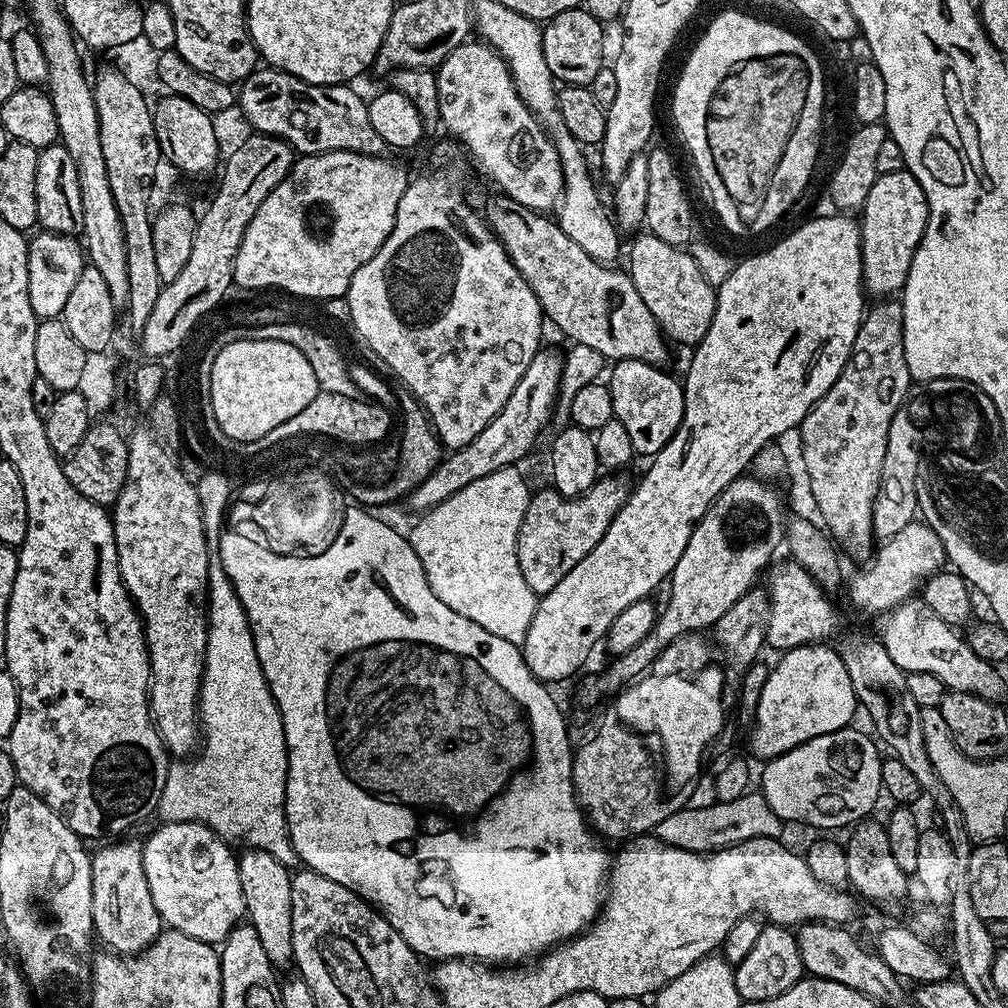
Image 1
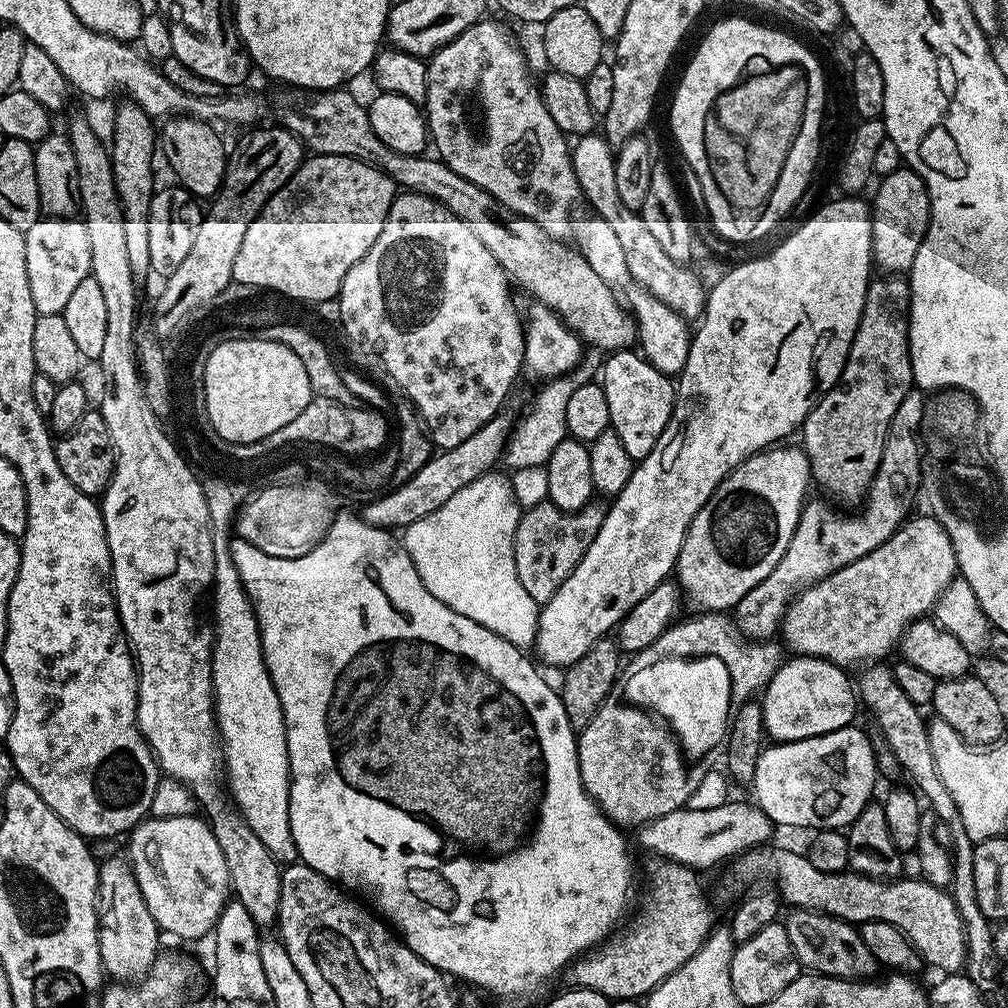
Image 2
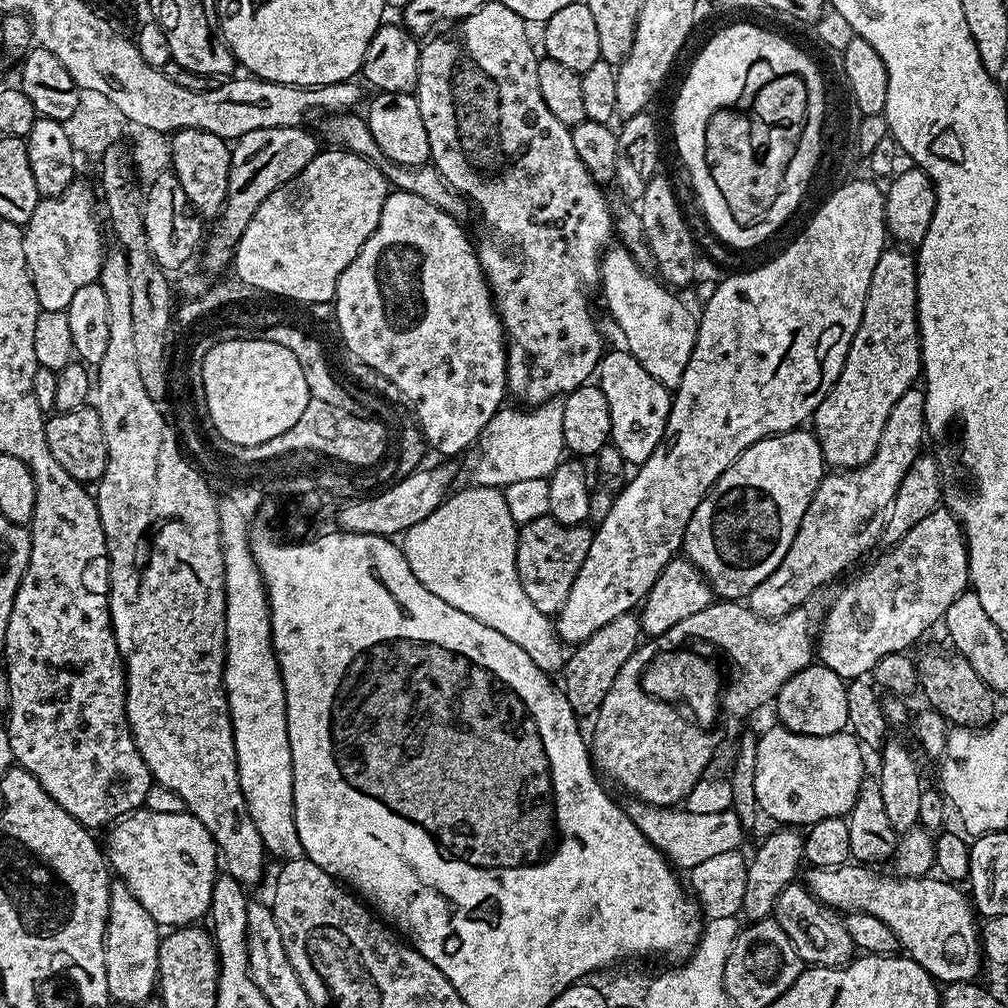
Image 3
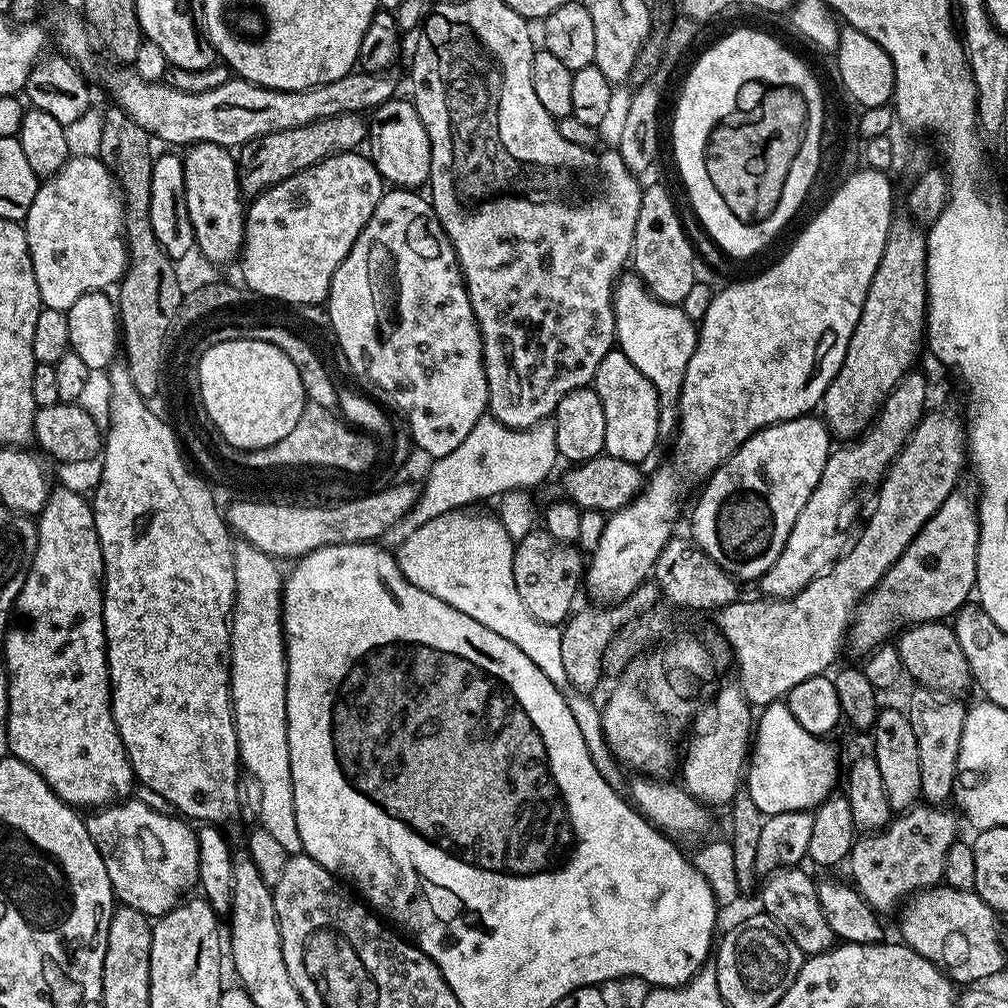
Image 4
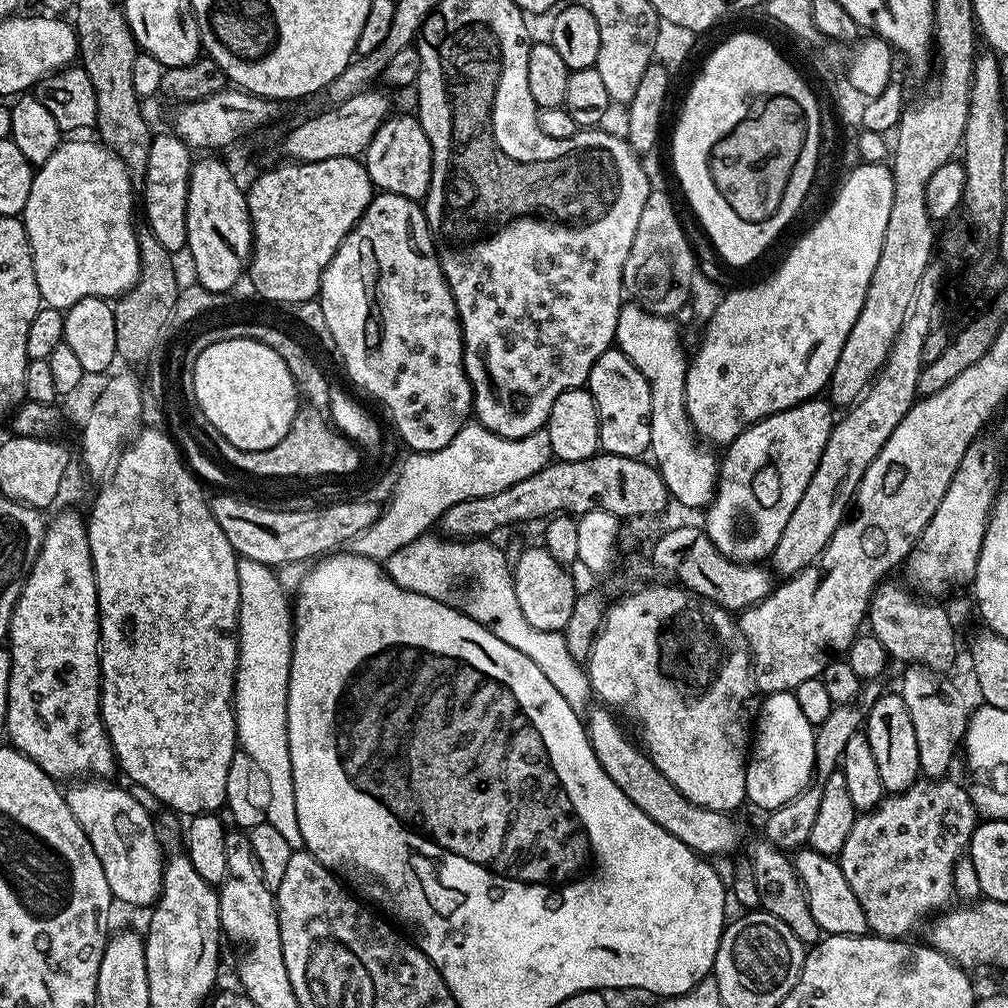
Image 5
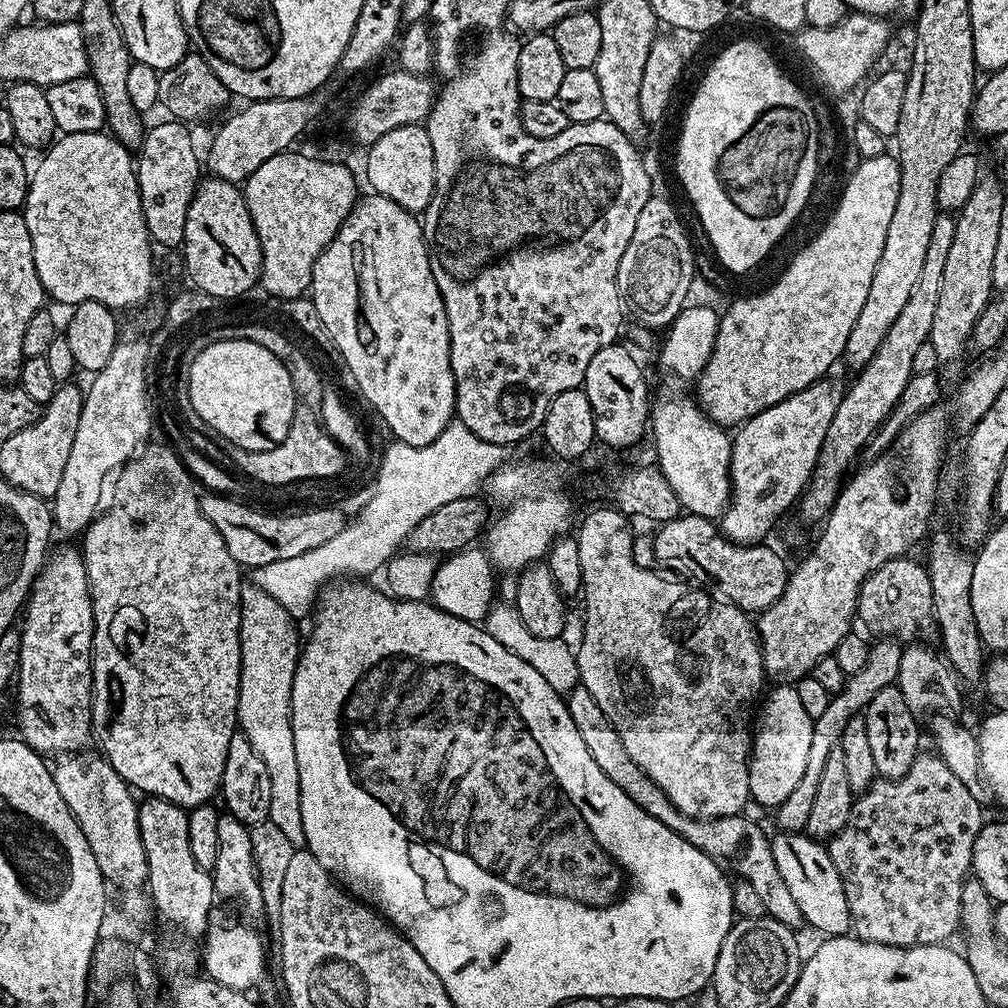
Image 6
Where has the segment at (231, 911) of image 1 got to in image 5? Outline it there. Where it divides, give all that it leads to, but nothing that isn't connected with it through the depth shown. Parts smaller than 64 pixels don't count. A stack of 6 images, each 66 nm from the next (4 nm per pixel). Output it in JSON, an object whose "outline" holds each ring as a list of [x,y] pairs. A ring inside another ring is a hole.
{"outline":[[[96,778],[76,782],[72,786],[66,792],[70,814],[74,814],[86,838],[90,838],[90,846],[94,854],[98,854],[98,862],[102,862],[113,897],[119,903],[121,900],[136,908],[147,909],[155,905],[164,881],[166,852],[160,849],[160,840],[156,837],[158,824],[153,813],[140,805],[127,787],[111,788],[108,782]]]}

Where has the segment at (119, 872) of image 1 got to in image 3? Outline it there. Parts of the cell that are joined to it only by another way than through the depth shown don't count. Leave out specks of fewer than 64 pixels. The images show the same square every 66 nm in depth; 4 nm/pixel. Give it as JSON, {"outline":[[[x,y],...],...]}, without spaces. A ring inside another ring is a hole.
{"outline":[[[116,882],[108,889],[108,925],[104,931],[104,953],[106,954],[106,982],[108,994],[120,1004],[143,1005],[145,1000],[153,999],[158,988],[158,950],[162,939],[161,925],[146,911],[146,906],[122,882]]]}

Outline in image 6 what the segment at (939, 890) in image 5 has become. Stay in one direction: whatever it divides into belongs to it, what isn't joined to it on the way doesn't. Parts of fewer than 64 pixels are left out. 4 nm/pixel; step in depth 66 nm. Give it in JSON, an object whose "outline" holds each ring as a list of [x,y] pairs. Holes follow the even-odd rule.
{"outline":[[[938,754],[932,756],[917,755],[916,761],[906,770],[906,774],[897,780],[886,780],[877,778],[868,789],[859,793],[852,801],[850,818],[842,830],[827,841],[826,847],[834,866],[838,866],[838,874],[844,883],[846,890],[846,906],[850,906],[852,915],[851,931],[860,940],[866,942],[878,942],[882,946],[898,946],[899,948],[909,948],[919,944],[944,944],[961,927],[959,907],[961,905],[961,893],[964,881],[970,876],[972,871],[972,851],[974,850],[974,838],[978,838],[981,828],[986,823],[986,817],[982,813],[982,805],[962,786],[962,782],[957,778],[950,766]]]}

